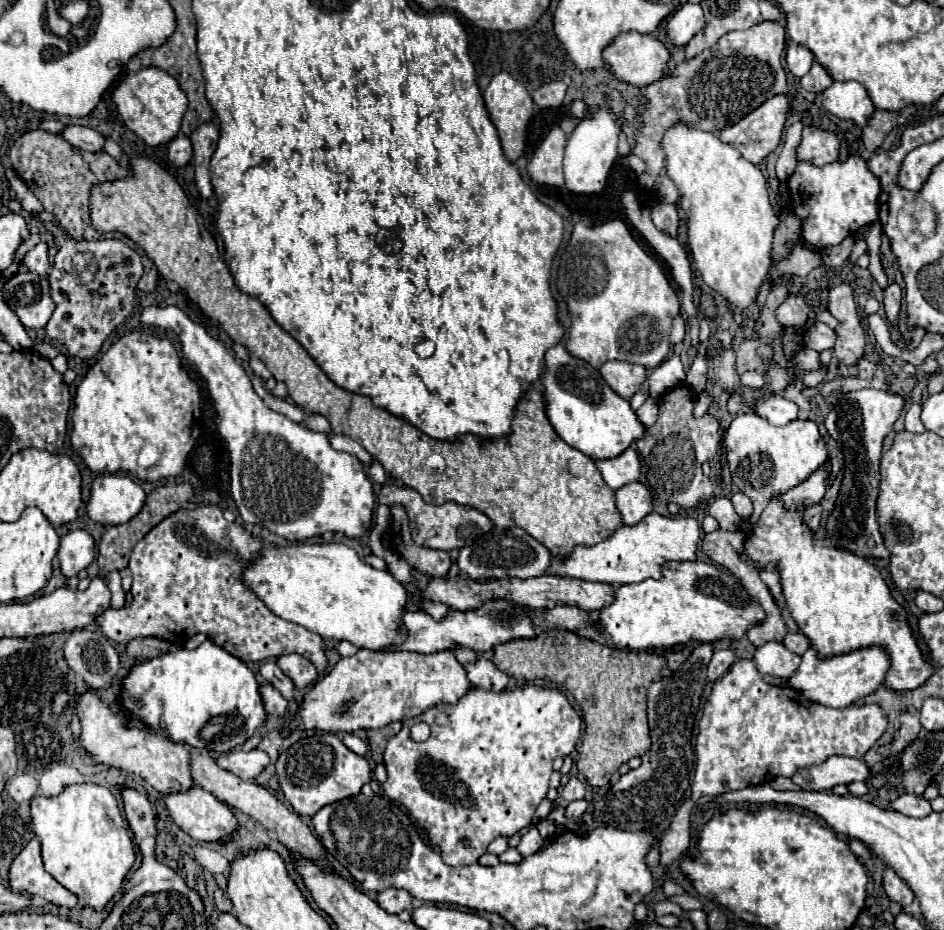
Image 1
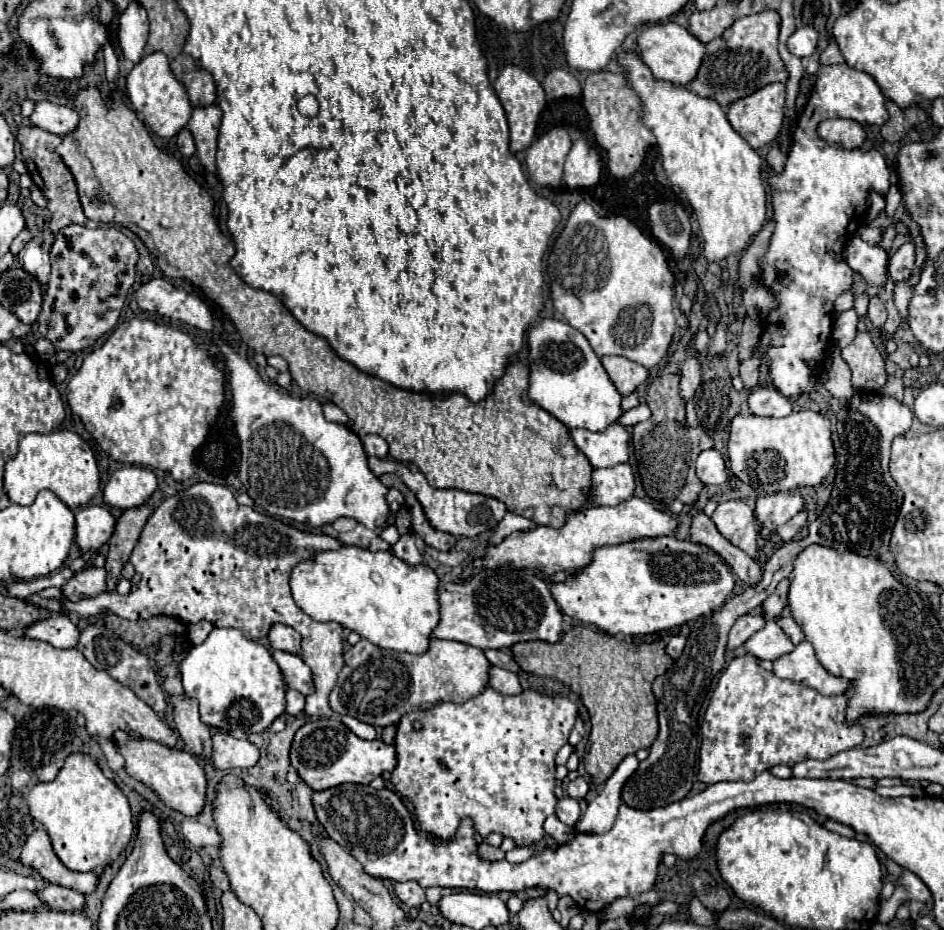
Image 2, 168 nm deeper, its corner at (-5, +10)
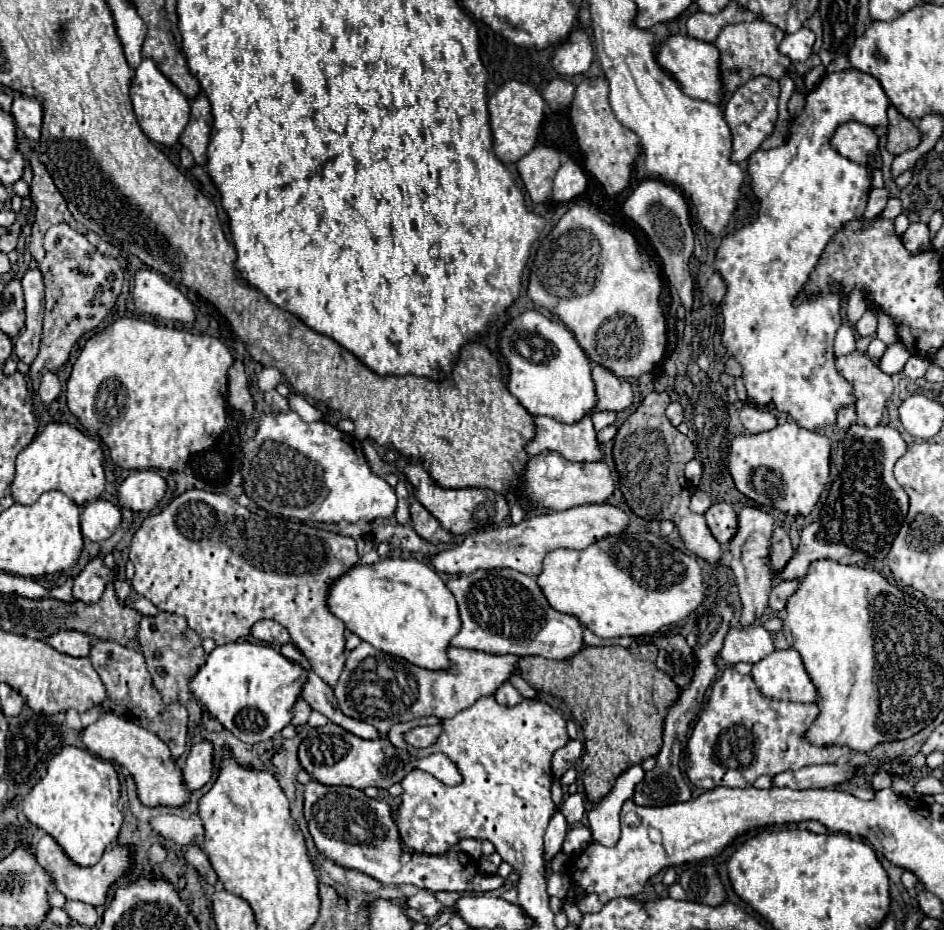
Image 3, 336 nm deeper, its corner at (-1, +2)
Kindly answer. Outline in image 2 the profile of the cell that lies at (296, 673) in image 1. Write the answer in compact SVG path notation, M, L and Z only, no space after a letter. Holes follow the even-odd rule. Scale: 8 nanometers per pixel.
M275 623L269 629L267 637L269 637L269 643L271 643L273 649L281 649L281 651L289 651L289 653L301 655L301 635L293 627Z

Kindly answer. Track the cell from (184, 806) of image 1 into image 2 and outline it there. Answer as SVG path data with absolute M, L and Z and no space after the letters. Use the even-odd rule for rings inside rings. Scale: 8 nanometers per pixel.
M121 729L113 733L111 743L123 755L127 775L131 775L133 779L151 787L167 807L171 807L187 817L195 817L197 813L201 813L205 799L207 799L207 795L205 795L207 779L205 779L205 771L199 767L199 763L195 761L195 757L191 753L187 753L183 749L173 749L167 745L161 745L153 739L137 737L137 735L133 735L129 731L121 731Z

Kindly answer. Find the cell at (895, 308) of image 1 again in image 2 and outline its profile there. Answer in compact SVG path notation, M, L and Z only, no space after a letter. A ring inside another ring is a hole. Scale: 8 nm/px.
M903 243L889 259L889 275L893 281L905 281L909 279L913 267L915 267L915 245Z

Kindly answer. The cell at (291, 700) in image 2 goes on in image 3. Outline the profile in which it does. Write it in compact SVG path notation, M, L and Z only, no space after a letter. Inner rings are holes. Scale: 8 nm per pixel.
M297 699L297 703L295 703L295 707L293 707L293 725L295 727L299 727L299 725L305 725L307 723L307 719L309 719L309 713L311 713L311 707L303 701L303 699Z

